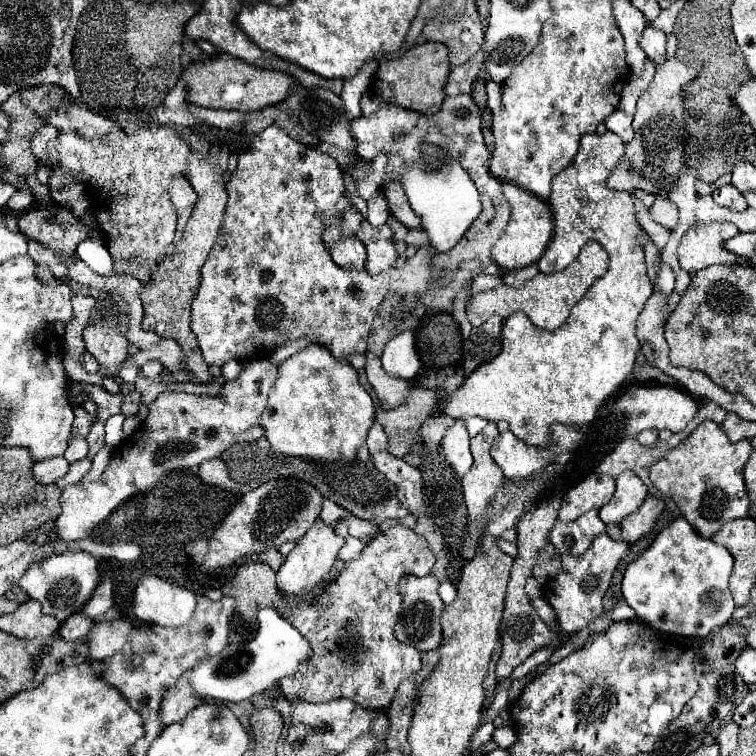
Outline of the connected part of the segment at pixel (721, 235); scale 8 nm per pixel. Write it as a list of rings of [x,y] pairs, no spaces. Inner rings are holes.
[[[731,223],[715,225],[711,233],[685,233],[679,245],[679,263],[685,271],[697,273],[715,263],[735,263],[737,255],[723,249],[723,243],[737,235],[739,229]]]

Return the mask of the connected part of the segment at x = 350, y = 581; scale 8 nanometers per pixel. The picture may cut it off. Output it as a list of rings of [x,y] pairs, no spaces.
[[[395,525],[371,537],[359,559],[349,561],[323,593],[277,611],[311,645],[311,655],[301,663],[297,675],[281,679],[279,687],[285,697],[309,703],[345,697],[365,709],[389,709],[397,687],[421,669],[421,653],[411,645],[399,643],[393,635],[393,625],[401,609],[397,585],[405,575],[425,577],[433,565],[435,555],[427,541],[415,531]]]

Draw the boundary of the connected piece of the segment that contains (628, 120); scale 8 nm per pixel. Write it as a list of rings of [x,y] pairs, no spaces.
[[[615,109],[615,111],[605,119],[607,129],[613,131],[613,133],[617,133],[625,143],[629,143],[629,141],[633,139],[633,135],[635,135],[631,123],[633,123],[633,115],[627,115],[627,113],[621,111],[621,109]]]

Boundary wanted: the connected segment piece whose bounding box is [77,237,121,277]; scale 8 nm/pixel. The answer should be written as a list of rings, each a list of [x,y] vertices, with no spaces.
[[[87,239],[85,243],[79,243],[77,247],[77,255],[81,261],[85,261],[91,271],[95,271],[101,277],[109,277],[109,275],[119,275],[121,271],[117,271],[115,267],[115,257],[109,253],[109,249],[103,245],[101,239]]]

